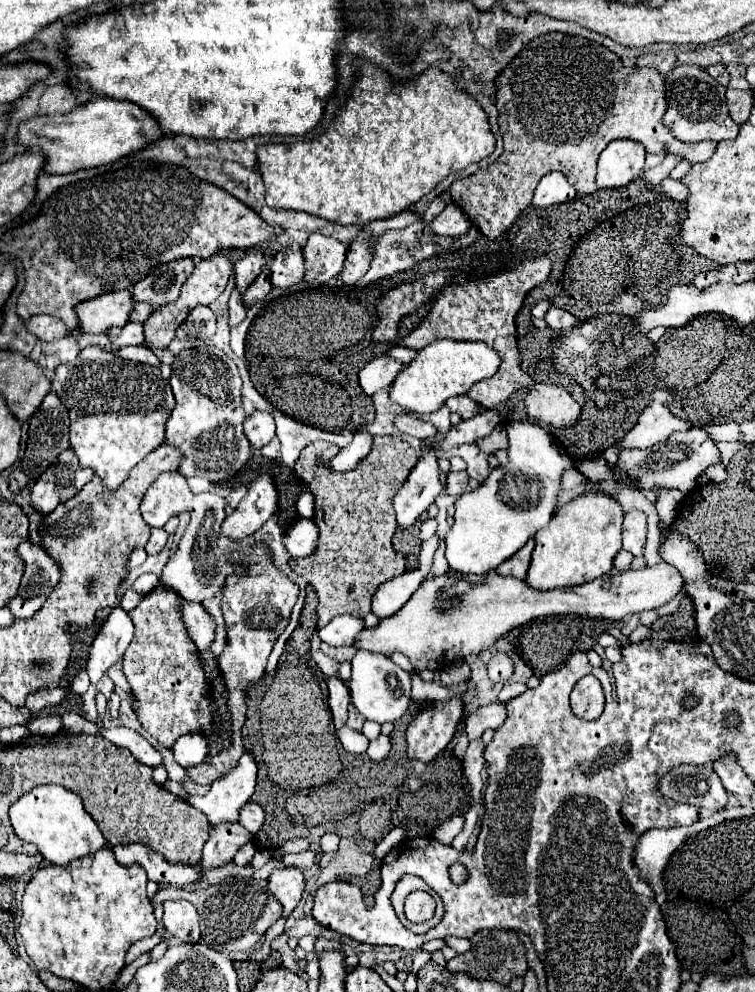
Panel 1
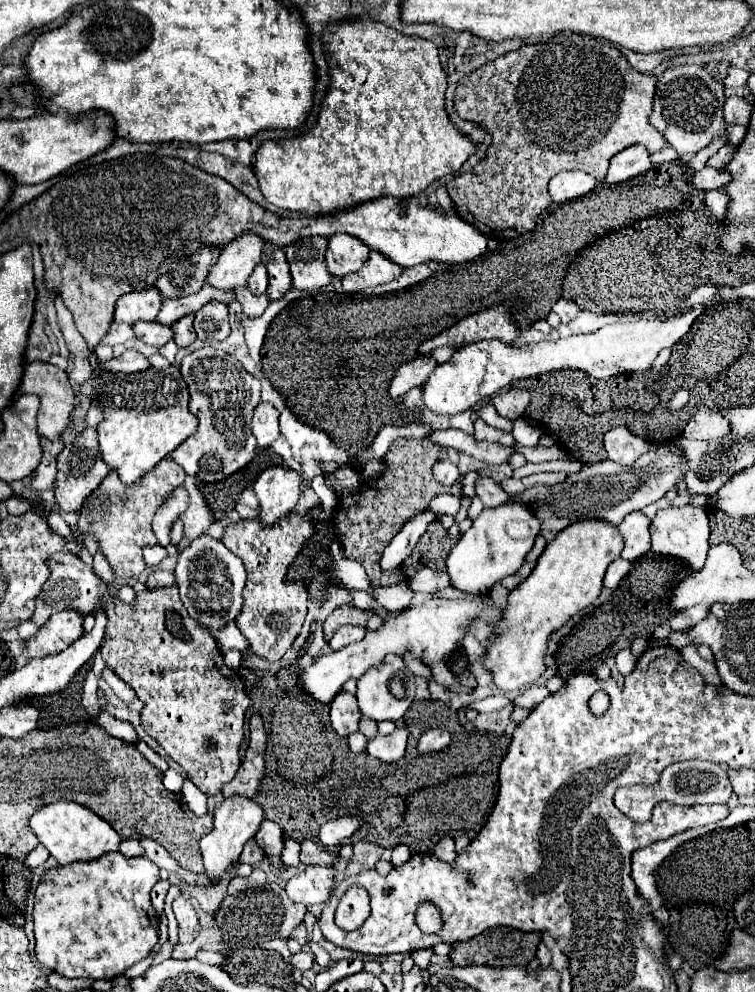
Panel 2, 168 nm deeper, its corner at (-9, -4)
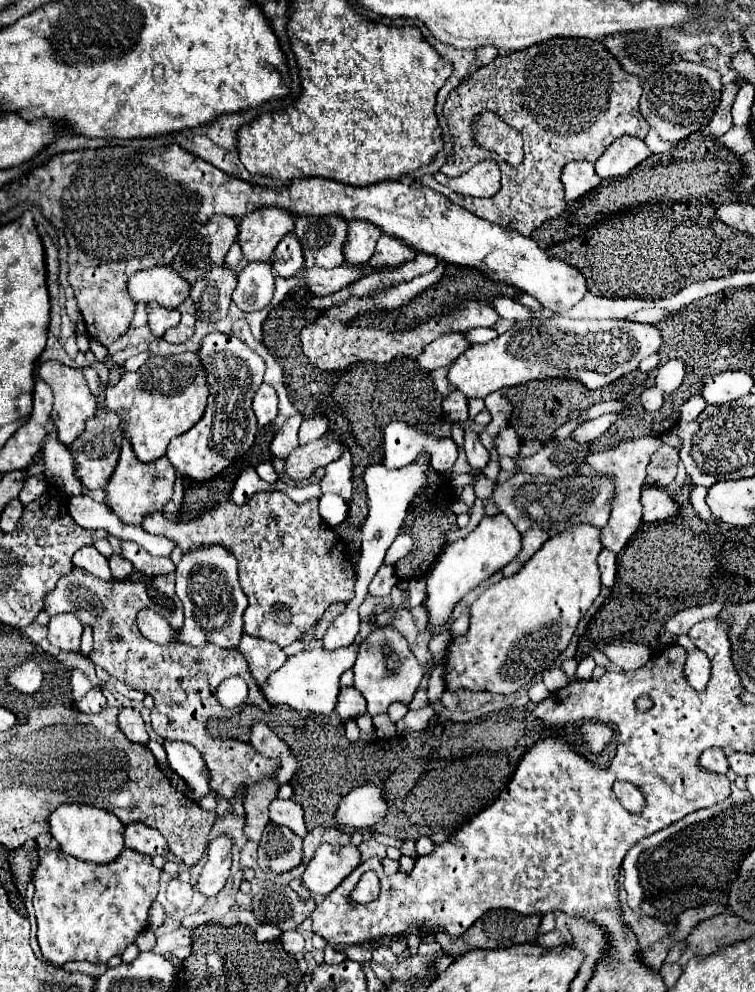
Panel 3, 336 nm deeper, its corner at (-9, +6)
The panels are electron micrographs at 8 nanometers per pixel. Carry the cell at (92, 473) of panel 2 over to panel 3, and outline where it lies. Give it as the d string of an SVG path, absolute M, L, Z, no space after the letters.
M100 404L98 414L94 418L86 420L84 432L68 446L68 450L72 452L72 458L74 458L76 478L80 480L84 494L88 494L90 490L104 488L104 484L108 482L108 476L116 468L116 462L118 462L118 456L120 456L120 444L122 444L120 430L116 428L118 422L120 422L120 418L112 412L108 412L106 406Z

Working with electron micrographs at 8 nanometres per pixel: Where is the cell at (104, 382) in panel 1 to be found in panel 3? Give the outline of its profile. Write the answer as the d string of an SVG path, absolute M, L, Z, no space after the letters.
M184 352L154 356L136 372L122 374L116 386L106 388L106 406L122 418L124 438L130 440L136 458L146 464L162 458L170 440L188 432L202 418L206 396L206 376L196 352Z

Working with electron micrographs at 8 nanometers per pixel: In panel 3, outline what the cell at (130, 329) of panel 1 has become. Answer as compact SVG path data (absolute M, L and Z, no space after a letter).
M146 304L146 314L148 314L148 326L156 338L162 338L168 328L180 322L178 310L166 310L160 308L158 304Z

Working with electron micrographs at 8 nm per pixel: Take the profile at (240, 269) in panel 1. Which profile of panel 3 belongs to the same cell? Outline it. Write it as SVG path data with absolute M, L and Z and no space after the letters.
M251 262L238 276L234 302L244 312L254 312L270 304L274 296L274 274L268 262Z

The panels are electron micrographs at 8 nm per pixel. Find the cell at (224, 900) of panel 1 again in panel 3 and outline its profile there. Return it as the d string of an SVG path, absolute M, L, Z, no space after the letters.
M276 884L252 898L252 914L260 924L274 924L282 930L294 930L314 912L314 900L300 898L290 886Z

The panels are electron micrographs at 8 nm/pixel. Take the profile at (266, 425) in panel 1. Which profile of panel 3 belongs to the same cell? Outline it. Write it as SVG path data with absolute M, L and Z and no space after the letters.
M262 384L262 388L254 396L252 408L254 408L254 414L256 414L260 426L272 424L274 418L278 416L278 394L276 394L276 390L268 384Z

